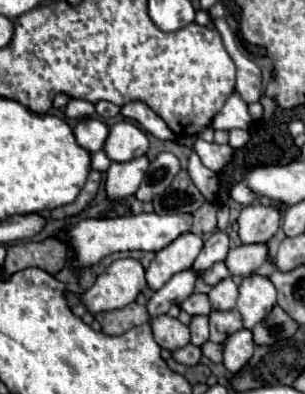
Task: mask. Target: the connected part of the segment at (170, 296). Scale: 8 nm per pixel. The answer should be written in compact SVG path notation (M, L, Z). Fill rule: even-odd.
M188 268L184 272L178 272L176 276L172 276L172 280L164 288L154 292L154 296L150 298L150 302L148 302L150 316L166 314L170 310L170 306L184 302L194 292L198 278L202 278L202 272L196 272L194 268Z

